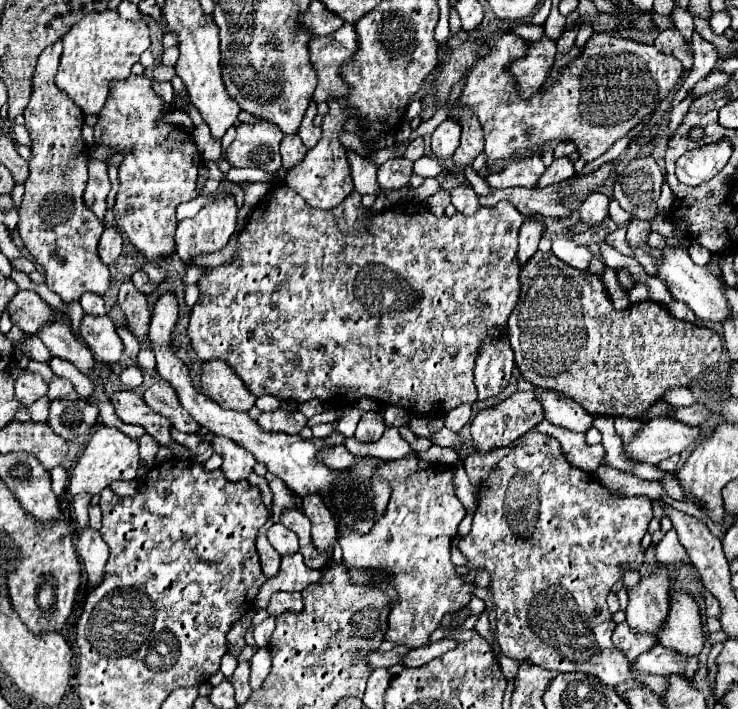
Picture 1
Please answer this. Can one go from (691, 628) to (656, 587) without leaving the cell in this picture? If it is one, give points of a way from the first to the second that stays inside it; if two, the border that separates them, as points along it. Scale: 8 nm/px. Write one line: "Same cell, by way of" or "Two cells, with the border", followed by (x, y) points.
Two cells, with the border (658, 642), (661, 629), (665, 627), (666, 620), (669, 616), (669, 589), (671, 588)

